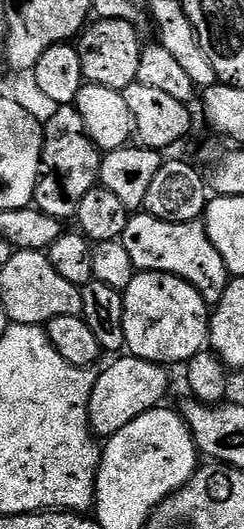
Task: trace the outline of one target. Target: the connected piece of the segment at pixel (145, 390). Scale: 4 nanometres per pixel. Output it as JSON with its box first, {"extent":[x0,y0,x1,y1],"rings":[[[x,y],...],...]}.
{"extent":[88,355,169,439],"rings":[[[120,355],[113,361],[116,361],[113,365],[97,372],[88,404],[88,422],[93,434],[100,439],[113,437],[126,423],[134,423],[138,415],[146,415],[146,411],[157,408],[168,393],[169,370],[161,362],[131,355]]]}

